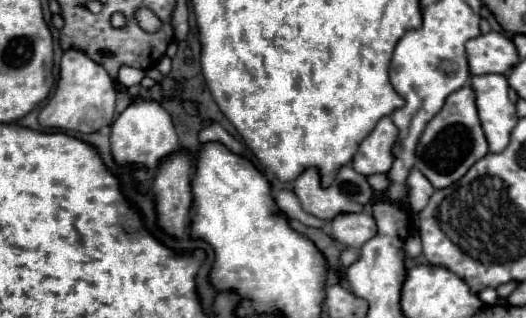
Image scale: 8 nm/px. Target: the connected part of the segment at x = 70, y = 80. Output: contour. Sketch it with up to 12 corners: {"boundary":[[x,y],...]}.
{"boundary":[[81,49],[61,59],[39,123],[93,133],[111,125],[115,83]]}

